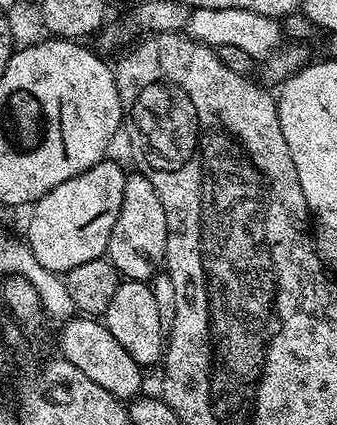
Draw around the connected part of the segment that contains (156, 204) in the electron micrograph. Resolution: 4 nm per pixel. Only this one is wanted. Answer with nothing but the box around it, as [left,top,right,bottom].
[106,174,167,280]

